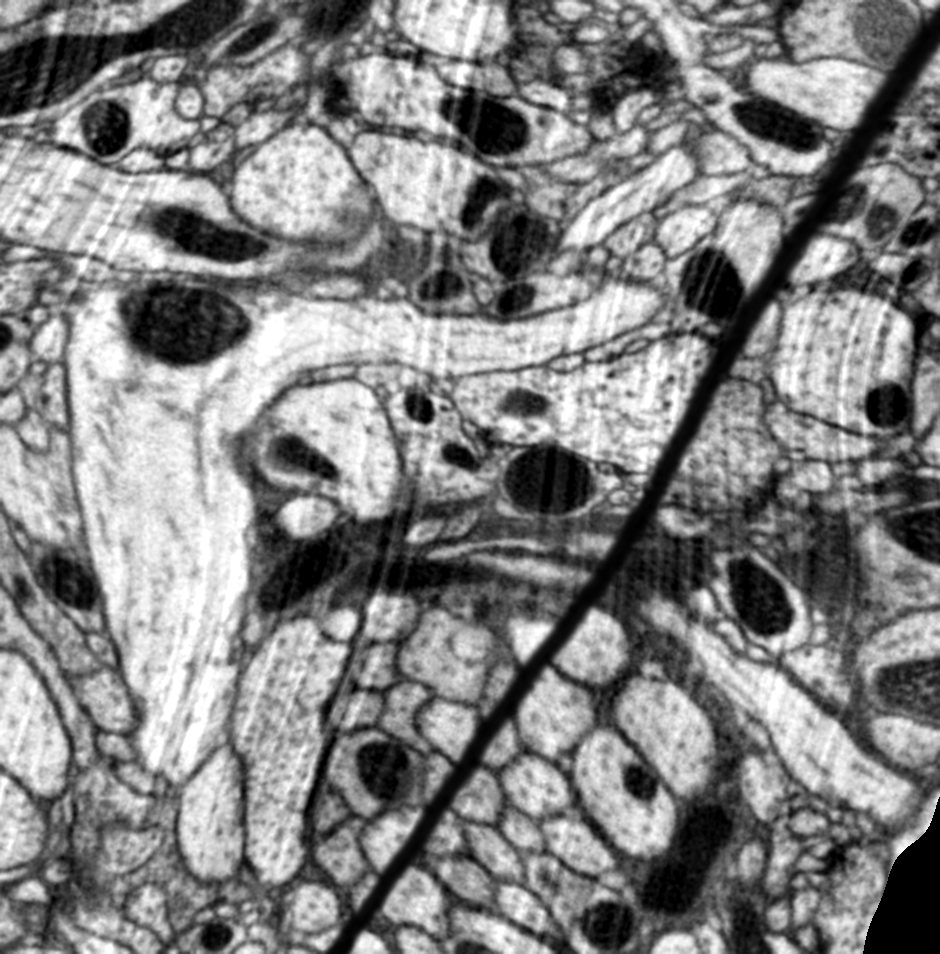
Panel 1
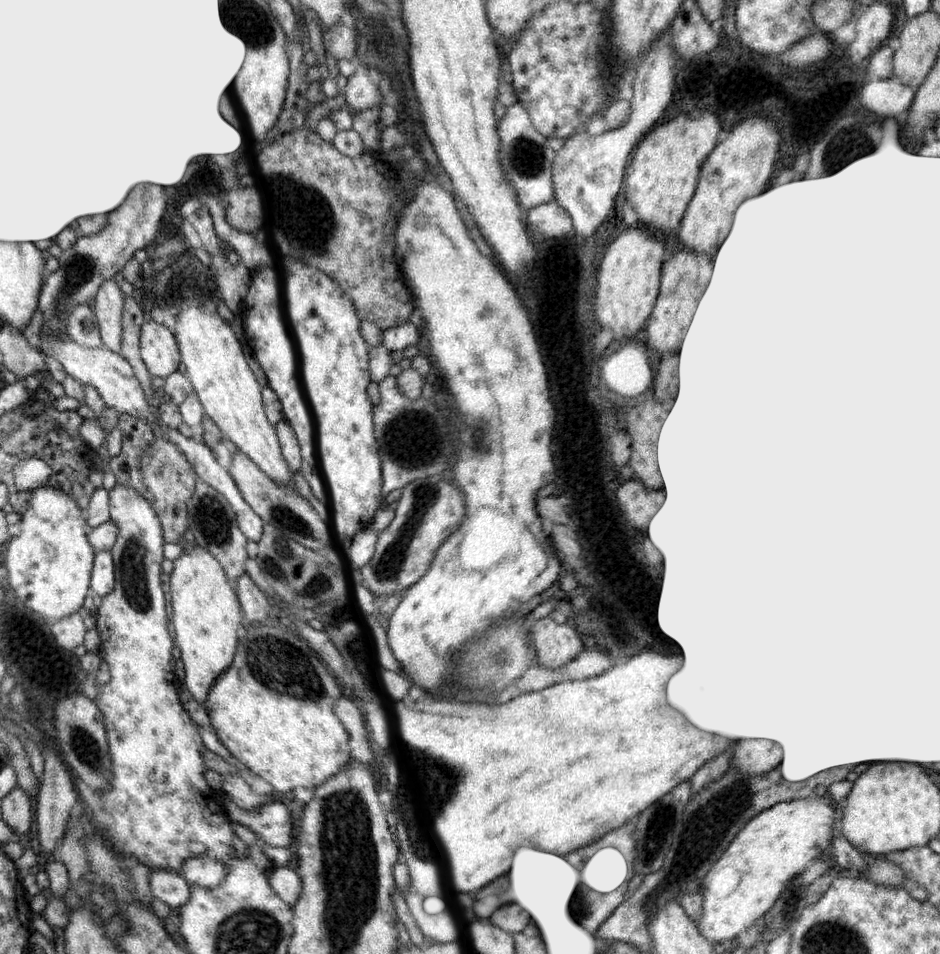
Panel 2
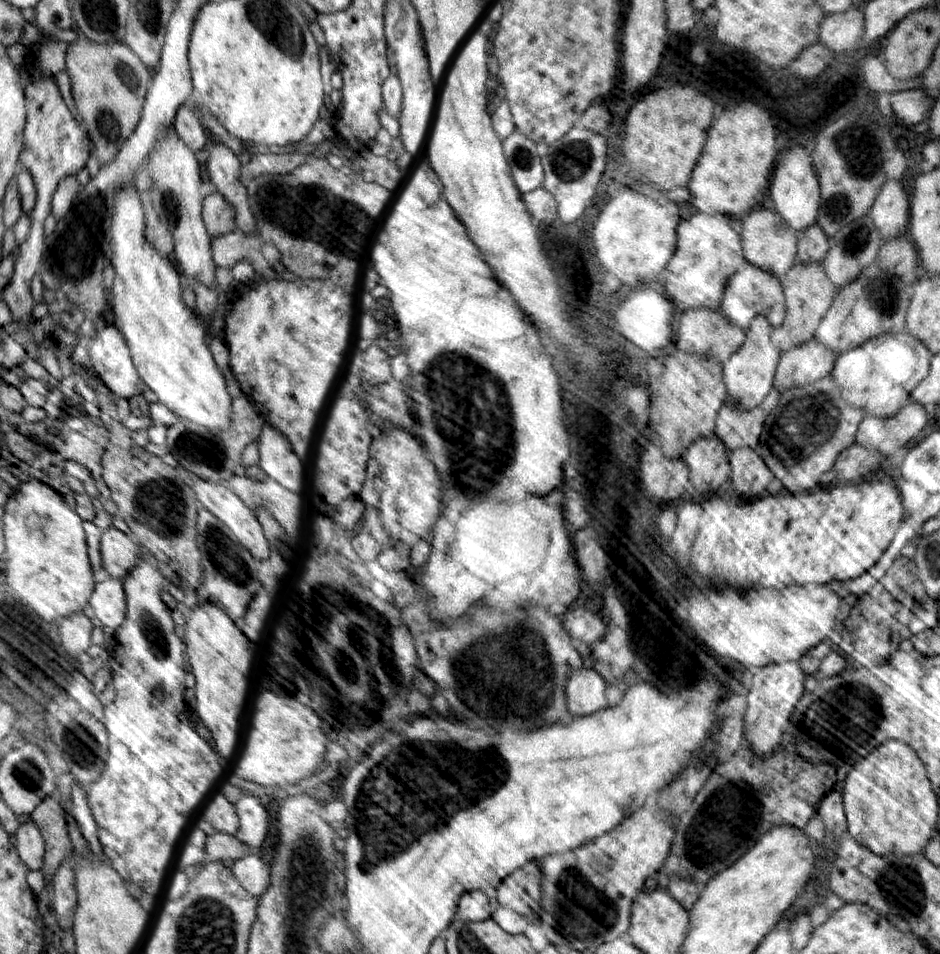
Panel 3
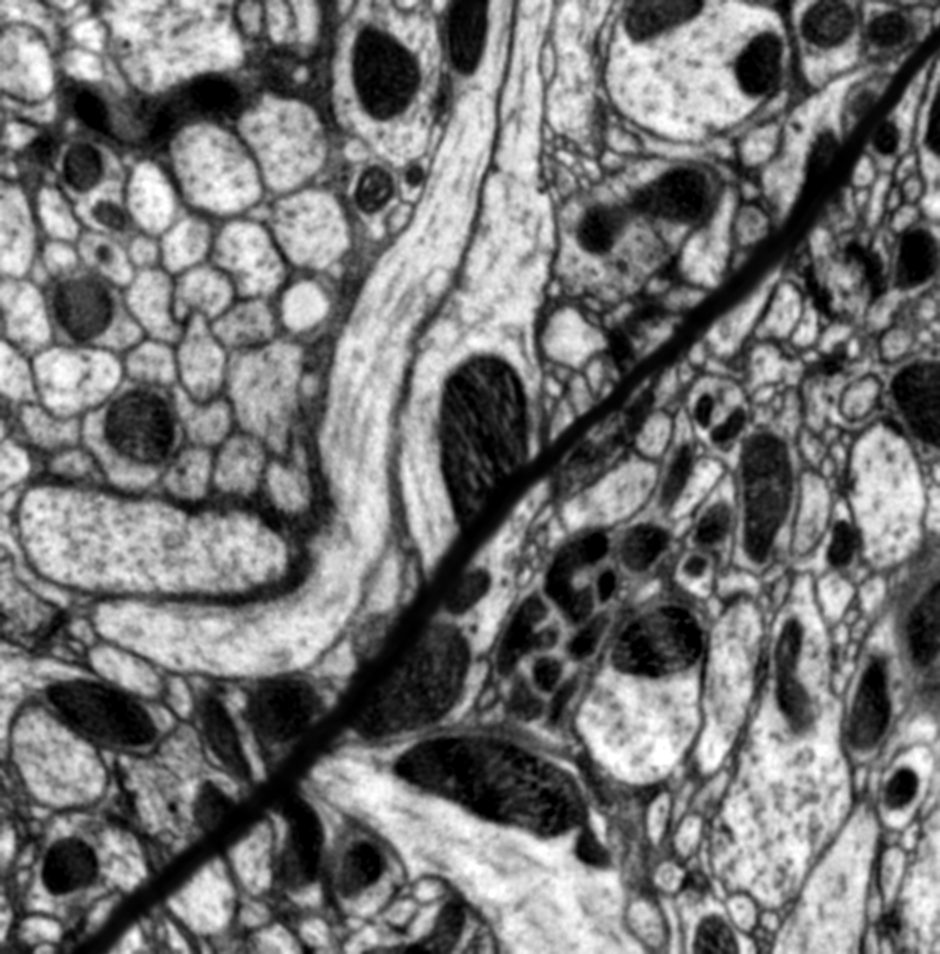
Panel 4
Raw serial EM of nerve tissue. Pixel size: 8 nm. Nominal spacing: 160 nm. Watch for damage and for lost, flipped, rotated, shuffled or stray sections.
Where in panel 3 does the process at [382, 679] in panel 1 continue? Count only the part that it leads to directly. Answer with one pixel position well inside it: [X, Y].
[709, 459]

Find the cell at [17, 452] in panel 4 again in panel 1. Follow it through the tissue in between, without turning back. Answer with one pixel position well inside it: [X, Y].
[313, 908]

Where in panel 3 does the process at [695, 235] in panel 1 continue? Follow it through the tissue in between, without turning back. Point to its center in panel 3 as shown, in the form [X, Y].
[110, 357]

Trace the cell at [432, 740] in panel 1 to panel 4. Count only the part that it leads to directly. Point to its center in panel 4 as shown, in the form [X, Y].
[199, 361]

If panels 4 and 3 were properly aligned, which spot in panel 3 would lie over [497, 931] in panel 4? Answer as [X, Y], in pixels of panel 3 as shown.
[428, 944]

